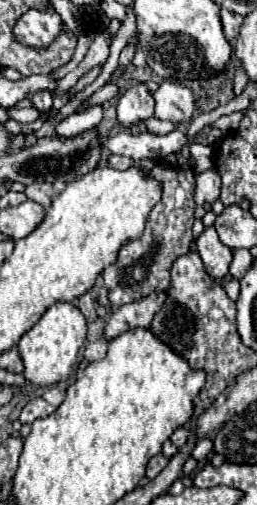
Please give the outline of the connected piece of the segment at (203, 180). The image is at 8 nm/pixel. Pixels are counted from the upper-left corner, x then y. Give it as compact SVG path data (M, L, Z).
M209 168L205 172L197 174L197 188L195 188L195 218L203 218L205 202L215 202L219 198L221 178L215 168Z

